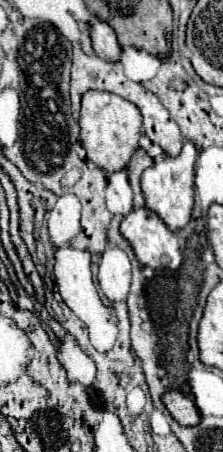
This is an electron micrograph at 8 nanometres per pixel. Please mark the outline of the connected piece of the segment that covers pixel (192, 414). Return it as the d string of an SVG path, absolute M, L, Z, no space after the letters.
M166 390L162 394L162 402L166 406L166 410L172 414L172 418L182 424L182 426L194 426L198 424L198 412L196 412L196 406L186 398L182 396L180 392L176 390Z

